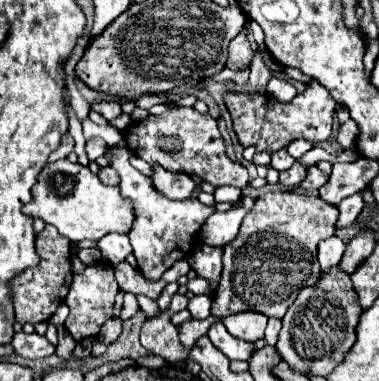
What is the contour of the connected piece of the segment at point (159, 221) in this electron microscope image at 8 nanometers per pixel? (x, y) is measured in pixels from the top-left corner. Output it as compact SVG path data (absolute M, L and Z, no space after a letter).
M124 140L118 142L116 146L110 146L108 156L112 162L110 166L120 176L122 196L130 198L136 208L136 220L132 224L132 230L128 232L128 238L132 242L134 256L138 260L138 268L148 280L160 280L160 276L176 260L186 258L192 252L192 248L198 240L198 230L206 222L206 218L214 212L214 208L200 204L198 198L188 198L188 200L176 202L176 200L168 200L162 194L158 194L152 186L152 180L130 164L130 158L134 156L134 152L124 144Z

